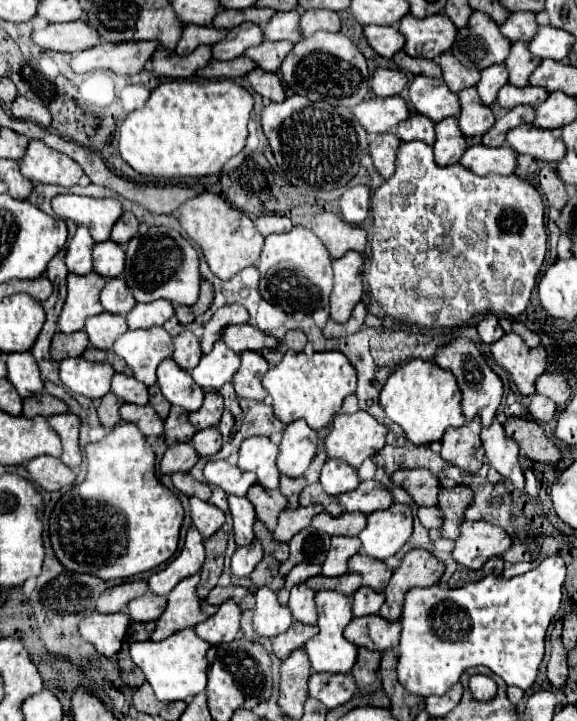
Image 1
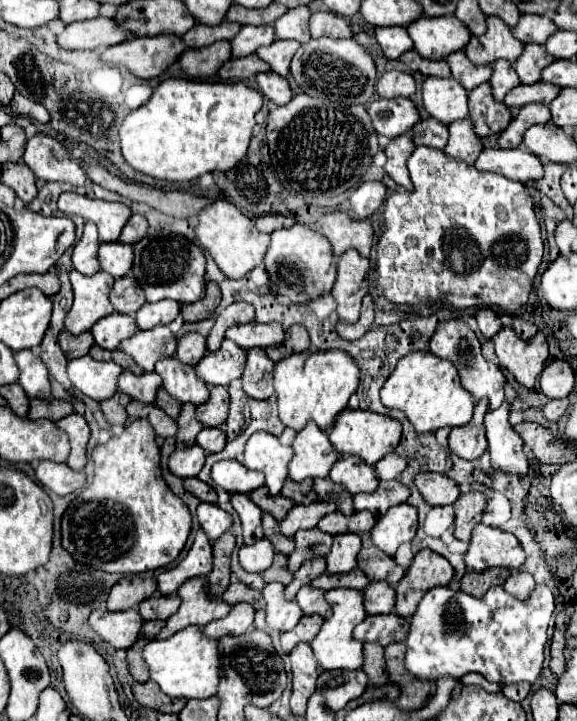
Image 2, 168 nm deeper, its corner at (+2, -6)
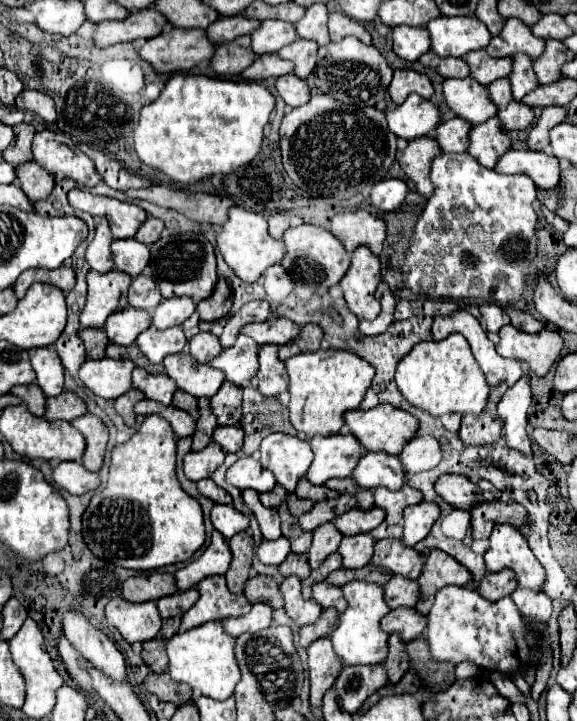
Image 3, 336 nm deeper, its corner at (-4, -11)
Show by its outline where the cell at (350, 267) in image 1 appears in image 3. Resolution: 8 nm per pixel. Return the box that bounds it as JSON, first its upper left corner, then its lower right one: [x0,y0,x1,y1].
[341,246,381,320]

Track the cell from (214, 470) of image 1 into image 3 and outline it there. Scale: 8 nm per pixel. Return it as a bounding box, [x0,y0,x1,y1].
[227,456,275,492]

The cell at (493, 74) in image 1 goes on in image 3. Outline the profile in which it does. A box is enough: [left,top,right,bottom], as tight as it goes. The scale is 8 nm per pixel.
[509,54,539,102]

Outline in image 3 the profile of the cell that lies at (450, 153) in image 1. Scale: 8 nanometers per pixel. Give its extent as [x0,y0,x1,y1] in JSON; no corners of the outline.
[469,116,511,168]

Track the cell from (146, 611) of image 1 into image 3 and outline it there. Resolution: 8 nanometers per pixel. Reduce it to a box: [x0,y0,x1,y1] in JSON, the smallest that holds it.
[157,588,199,618]

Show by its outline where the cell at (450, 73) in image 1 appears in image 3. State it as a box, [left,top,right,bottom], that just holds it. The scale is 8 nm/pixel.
[465,50,513,86]

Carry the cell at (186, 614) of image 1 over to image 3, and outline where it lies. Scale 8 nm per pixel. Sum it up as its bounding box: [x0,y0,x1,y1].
[179,576,251,632]

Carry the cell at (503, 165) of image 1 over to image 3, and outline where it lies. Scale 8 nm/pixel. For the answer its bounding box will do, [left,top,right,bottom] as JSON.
[495,150,561,190]

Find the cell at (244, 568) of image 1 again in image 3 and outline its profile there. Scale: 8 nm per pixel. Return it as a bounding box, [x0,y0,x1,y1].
[257,536,291,566]

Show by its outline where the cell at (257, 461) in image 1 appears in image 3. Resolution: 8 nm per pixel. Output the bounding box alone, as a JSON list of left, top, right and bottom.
[261,434,313,492]

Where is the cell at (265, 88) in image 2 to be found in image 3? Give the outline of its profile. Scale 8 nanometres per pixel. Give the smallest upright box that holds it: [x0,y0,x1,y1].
[277,74,311,106]

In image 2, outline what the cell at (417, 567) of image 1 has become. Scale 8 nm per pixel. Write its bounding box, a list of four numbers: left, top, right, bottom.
[393,549,453,619]

